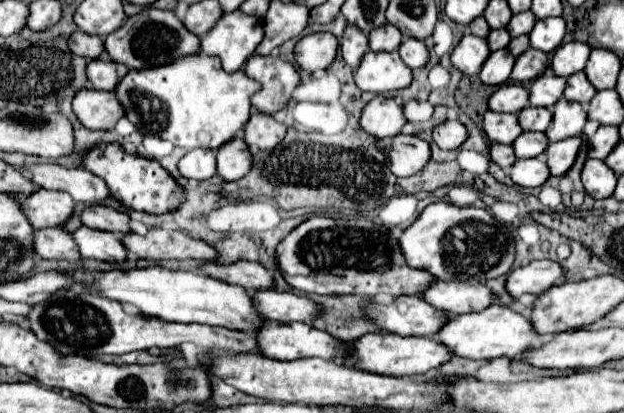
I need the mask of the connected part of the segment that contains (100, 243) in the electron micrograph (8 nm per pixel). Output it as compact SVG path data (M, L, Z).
M81 226L73 232L73 240L83 258L95 258L105 262L119 262L127 258L127 250L121 244L121 236L113 232L99 232L87 226Z

